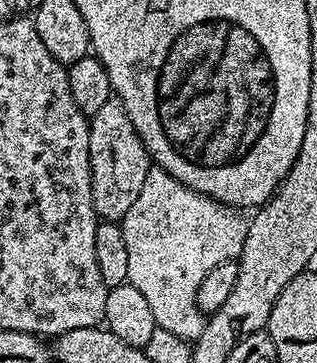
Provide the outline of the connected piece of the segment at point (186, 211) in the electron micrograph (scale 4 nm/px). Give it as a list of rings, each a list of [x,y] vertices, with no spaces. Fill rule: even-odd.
[[[151,166],[148,177],[144,177],[144,189],[140,189],[140,197],[136,197],[132,209],[121,219],[124,241],[128,245],[128,281],[141,295],[148,300],[152,308],[152,317],[157,326],[168,329],[180,338],[193,341],[200,337],[207,316],[198,307],[196,289],[200,289],[200,281],[208,277],[216,265],[229,259],[237,260],[244,249],[242,238],[246,236],[247,216],[235,208],[219,203],[217,199],[209,199],[188,185],[176,181],[172,173],[163,167]]]

